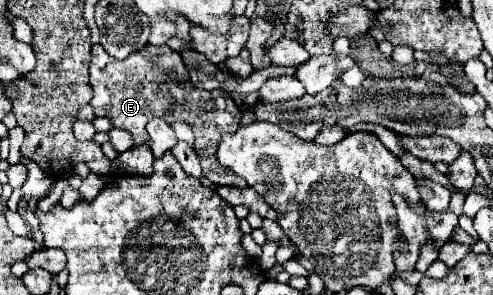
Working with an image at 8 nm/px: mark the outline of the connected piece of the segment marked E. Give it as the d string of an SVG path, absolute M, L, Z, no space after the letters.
M92 45L92 61L90 61L90 85L94 97L90 101L96 117L108 117L114 127L132 133L136 145L148 141L146 123L154 117L164 119L166 123L186 121L196 133L194 151L202 157L202 173L216 185L228 185L244 189L248 183L224 169L216 159L216 149L226 131L236 131L240 127L242 115L234 99L226 91L200 91L192 85L186 75L186 67L182 63L180 53L170 47L144 47L124 61L110 57L102 45Z

